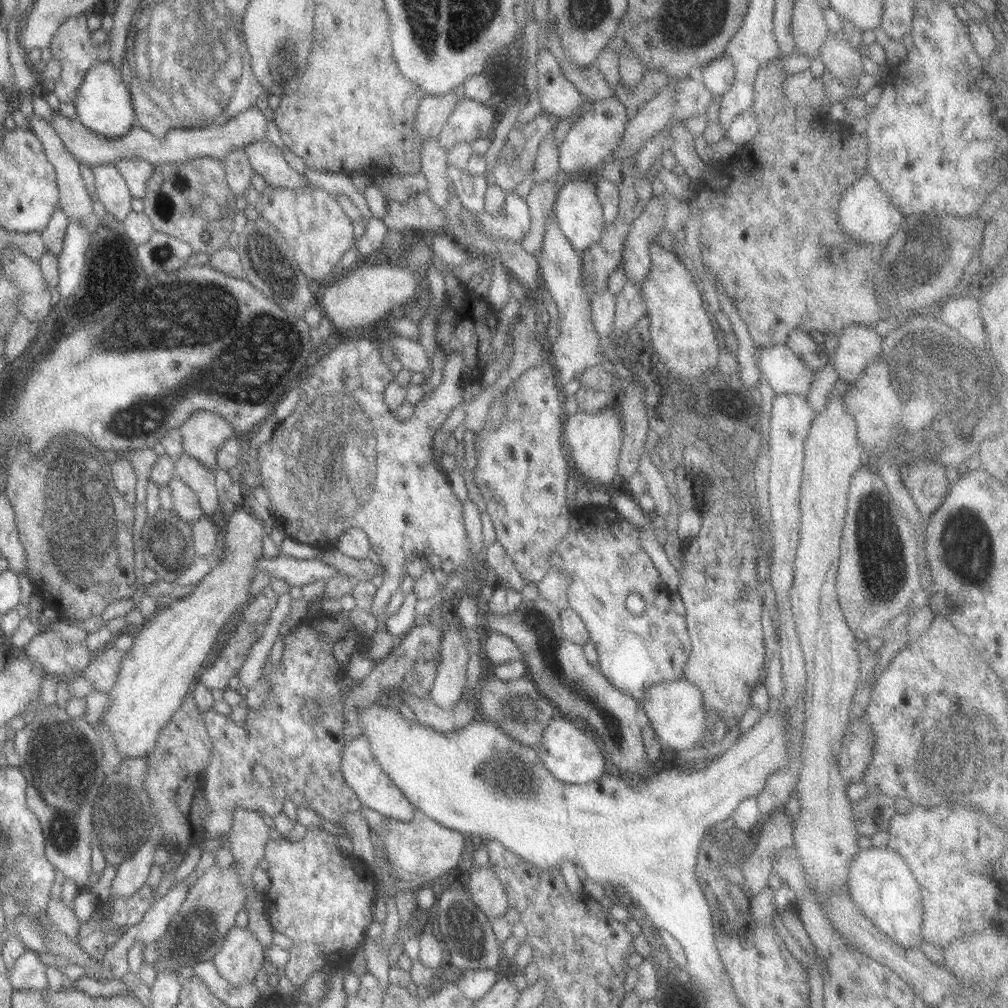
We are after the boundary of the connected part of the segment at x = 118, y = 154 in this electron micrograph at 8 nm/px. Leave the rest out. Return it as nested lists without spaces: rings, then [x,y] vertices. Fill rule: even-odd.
[[[252,107],[243,110],[221,124],[191,129],[171,128],[164,134],[163,138],[155,138],[146,130],[133,126],[121,136],[103,138],[87,130],[87,127],[76,119],[68,120],[59,112],[52,112],[51,120],[48,120],[48,123],[59,137],[61,144],[64,144],[65,150],[70,152],[78,163],[81,162],[86,167],[93,168],[123,158],[135,159],[153,166],[161,164],[179,165],[197,157],[211,157],[221,160],[229,151],[241,149],[245,145],[262,143],[265,140],[267,121],[257,107]]]

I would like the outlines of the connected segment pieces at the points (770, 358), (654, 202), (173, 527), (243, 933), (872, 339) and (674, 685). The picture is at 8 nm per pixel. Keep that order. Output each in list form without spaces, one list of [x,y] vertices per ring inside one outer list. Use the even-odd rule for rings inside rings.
[[[786,344],[758,347],[757,350],[759,356],[756,358],[756,367],[774,395],[806,394],[813,372],[804,366]]]
[[[660,196],[649,199],[639,216],[633,220],[622,242],[620,267],[626,280],[640,284],[650,267],[648,246],[656,243],[654,238],[661,230],[664,206]]]
[[[159,510],[151,518],[146,518],[139,542],[145,567],[153,570],[155,576],[166,583],[173,584],[175,578],[183,573],[195,557],[189,524],[182,522],[169,511]]]
[[[234,925],[223,937],[211,960],[219,977],[237,989],[253,983],[257,970],[264,966],[262,949],[246,926]]]
[[[848,325],[838,336],[838,345],[829,362],[840,382],[852,383],[861,370],[881,355],[881,337],[877,326]]]
[[[683,678],[655,683],[642,696],[641,719],[650,725],[660,746],[667,752],[693,748],[705,732],[706,717],[699,689]]]

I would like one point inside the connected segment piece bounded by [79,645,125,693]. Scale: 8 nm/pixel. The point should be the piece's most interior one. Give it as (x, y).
(101, 672)

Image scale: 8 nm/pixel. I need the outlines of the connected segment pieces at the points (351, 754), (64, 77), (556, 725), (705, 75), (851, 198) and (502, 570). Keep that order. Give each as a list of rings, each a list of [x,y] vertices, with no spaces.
[[[362,734],[345,739],[340,754],[340,771],[345,784],[355,794],[360,805],[371,809],[381,817],[407,822],[415,812],[415,808],[401,795],[397,786],[393,786],[374,763],[367,739]]]
[[[79,13],[67,18],[65,22],[61,22],[48,46],[51,58],[59,62],[60,67],[59,79],[53,82],[54,88],[51,90],[59,103],[73,104],[79,85],[81,85],[87,70],[91,69],[91,66],[95,63],[107,62],[109,58],[109,44],[93,44],[89,37],[89,30],[86,28],[86,17],[86,13]]]
[[[560,715],[553,716],[550,723],[543,727],[539,744],[535,749],[543,766],[550,771],[553,778],[557,778],[563,784],[582,785],[593,782],[609,770],[607,760],[604,758],[602,747],[599,745],[597,738],[579,721],[574,721]]]
[[[724,54],[702,68],[697,70],[701,73],[698,80],[703,84],[703,87],[713,96],[723,95],[733,82],[734,69],[731,63],[731,57]]]
[[[865,173],[857,180],[853,182],[841,196],[839,200],[839,208],[837,208],[837,214],[839,214],[839,228],[851,236],[855,242],[861,242],[861,244],[885,244],[897,230],[897,226],[901,224],[901,214],[899,210],[895,210],[889,200],[885,198],[885,194],[877,188],[877,184],[869,178],[869,174]]]
[[[496,541],[487,544],[481,567],[493,570],[499,587],[509,588],[521,595],[523,580],[516,572],[513,562],[505,554],[505,550]]]

